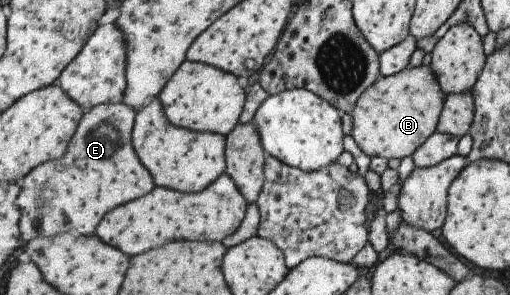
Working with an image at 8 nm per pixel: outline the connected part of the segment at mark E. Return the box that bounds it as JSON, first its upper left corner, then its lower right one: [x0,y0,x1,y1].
[17,103,153,241]

